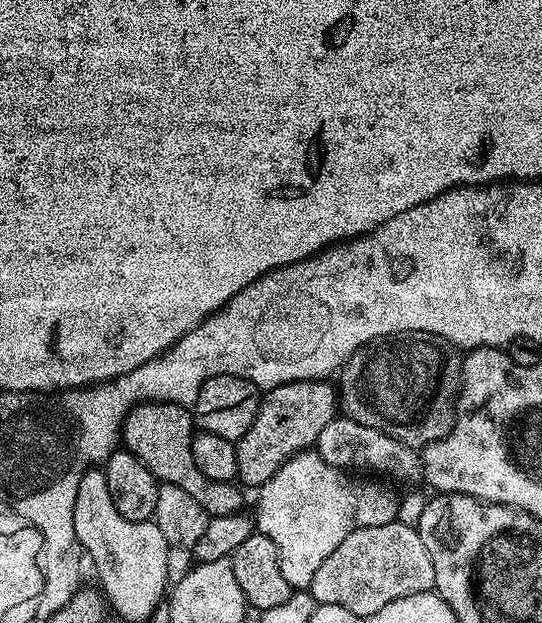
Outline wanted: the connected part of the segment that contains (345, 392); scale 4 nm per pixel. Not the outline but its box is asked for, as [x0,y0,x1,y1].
[337,333,461,449]

